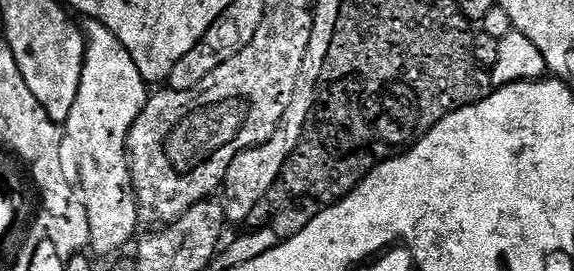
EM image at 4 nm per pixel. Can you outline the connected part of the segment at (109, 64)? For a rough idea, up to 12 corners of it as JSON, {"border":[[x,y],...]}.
{"border":[[88,20],[66,134],[91,249],[112,254],[142,217],[128,133],[150,86],[110,28]]}

